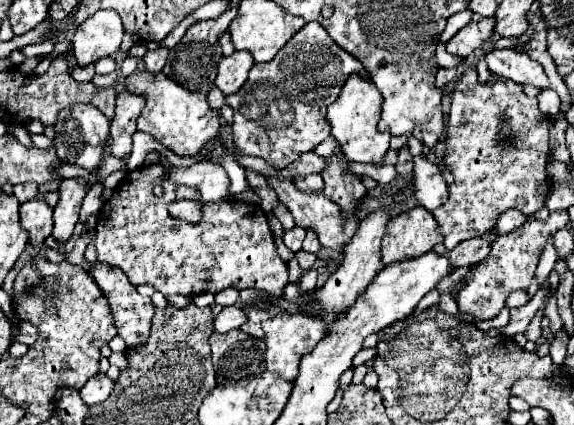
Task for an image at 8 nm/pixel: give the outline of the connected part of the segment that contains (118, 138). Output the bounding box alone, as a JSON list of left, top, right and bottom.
[111,91,145,157]

